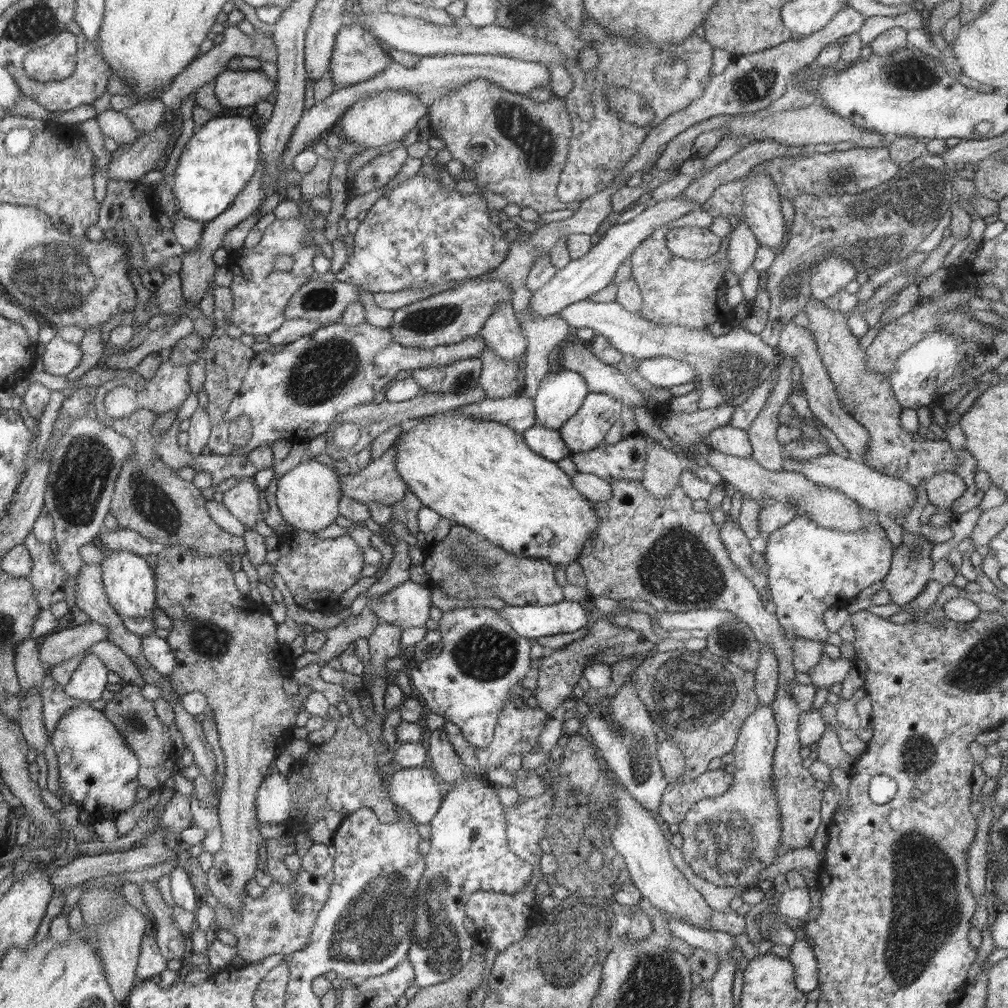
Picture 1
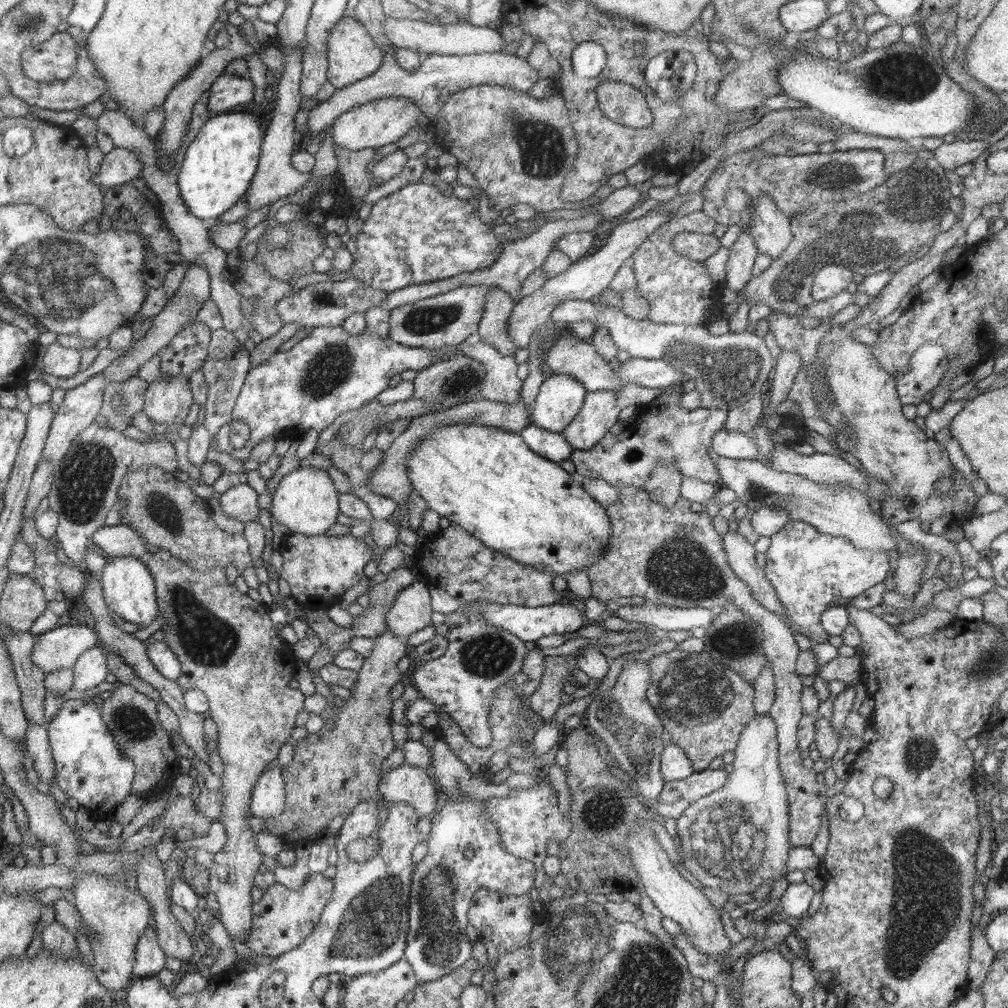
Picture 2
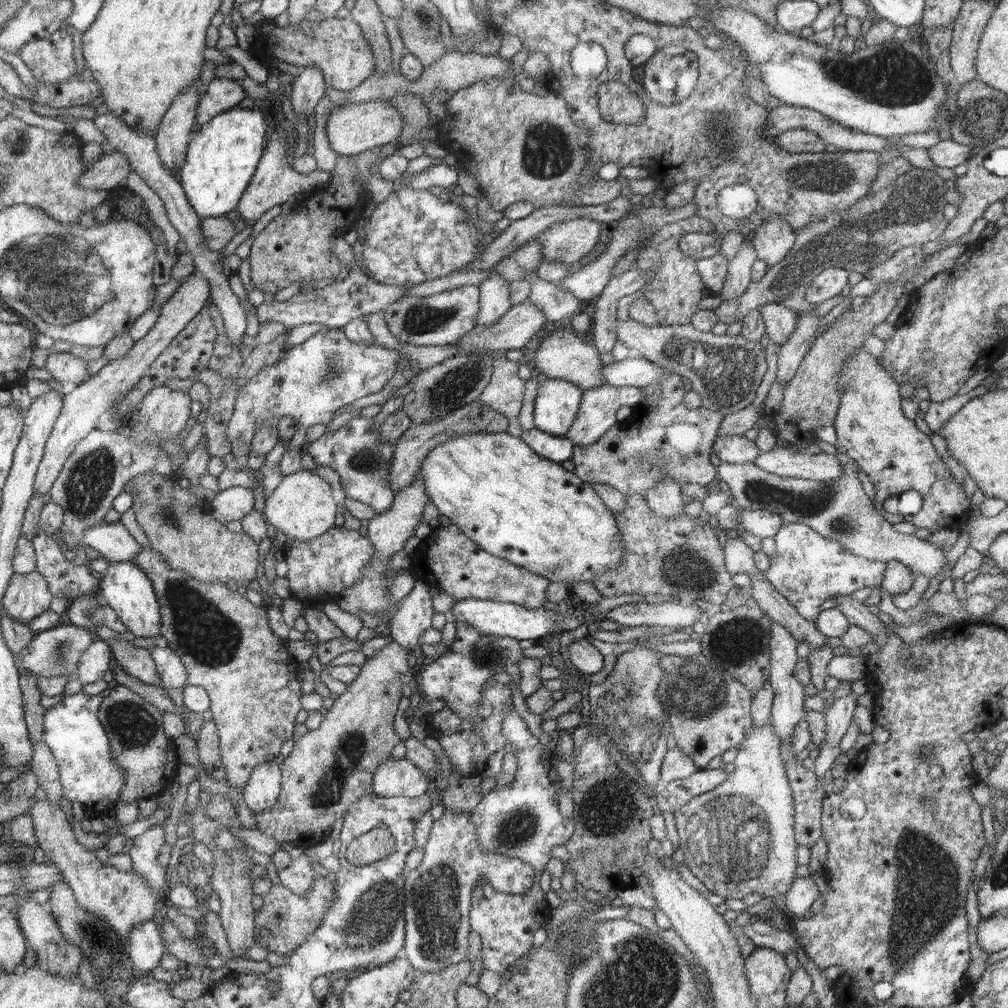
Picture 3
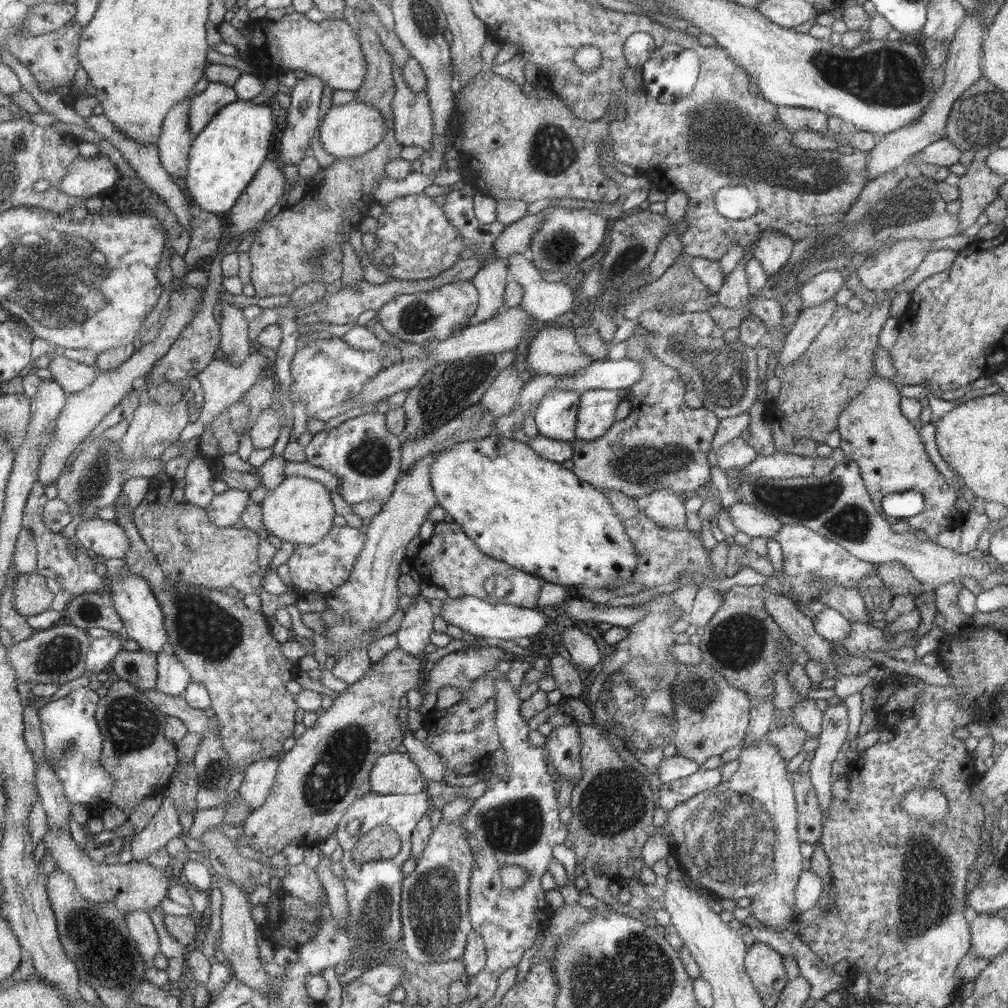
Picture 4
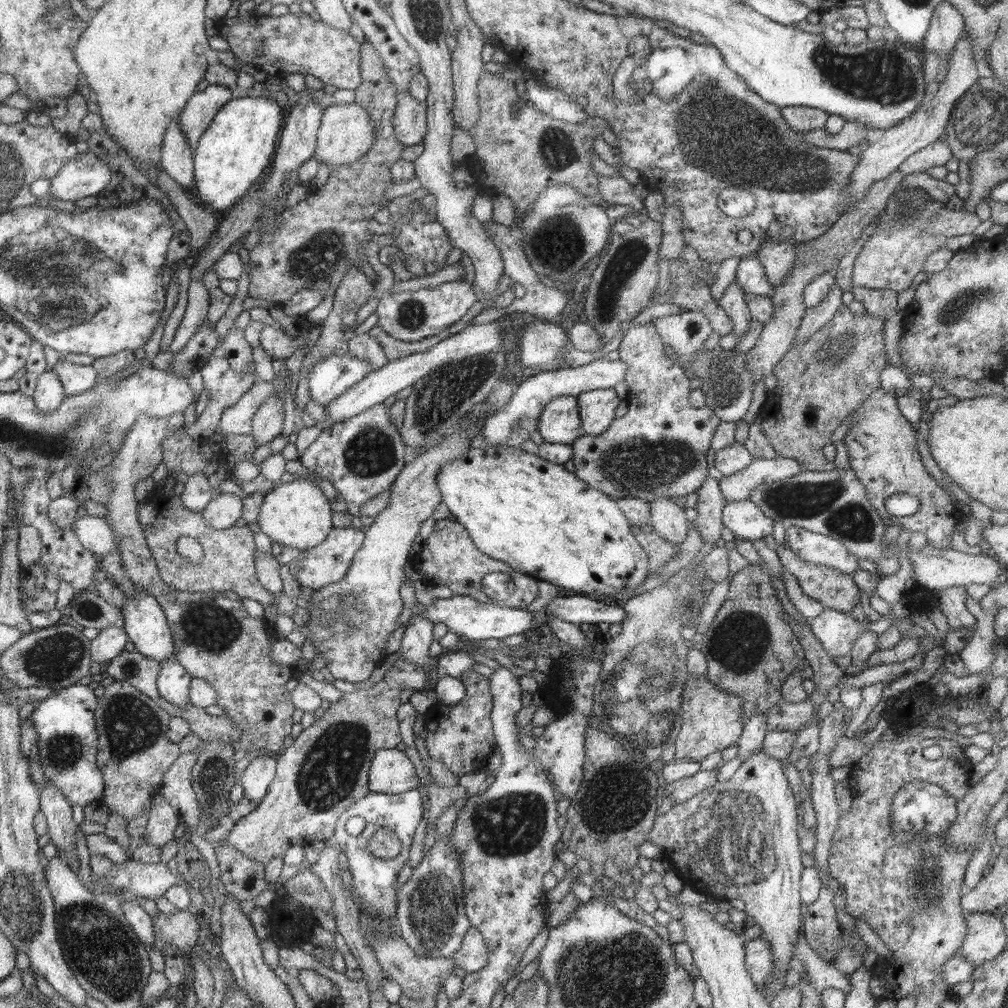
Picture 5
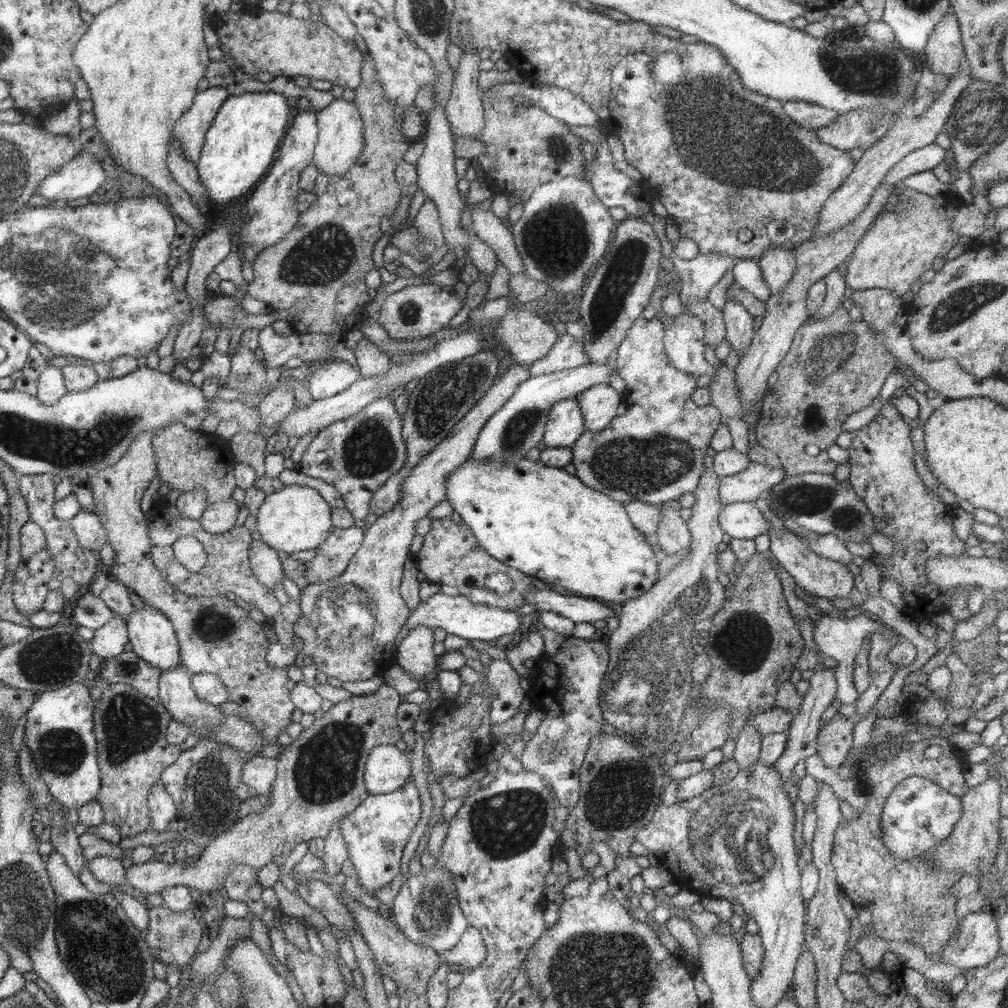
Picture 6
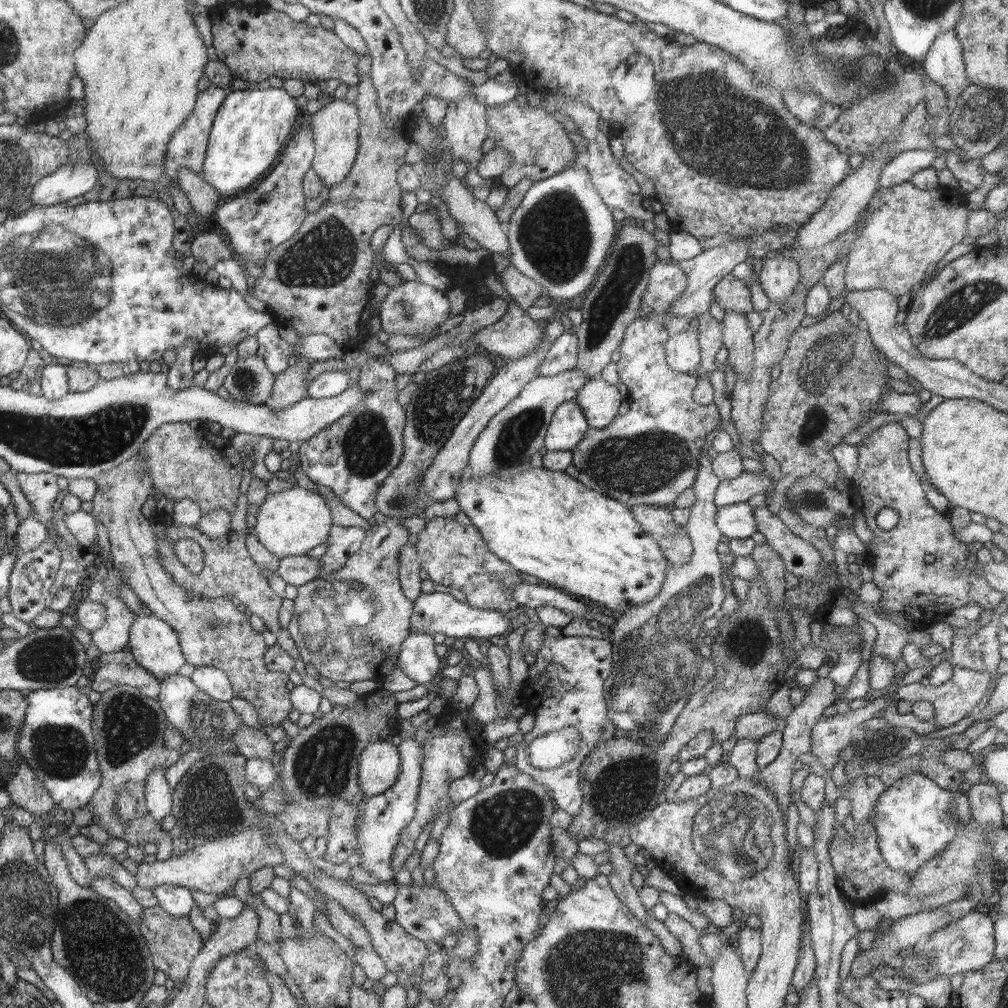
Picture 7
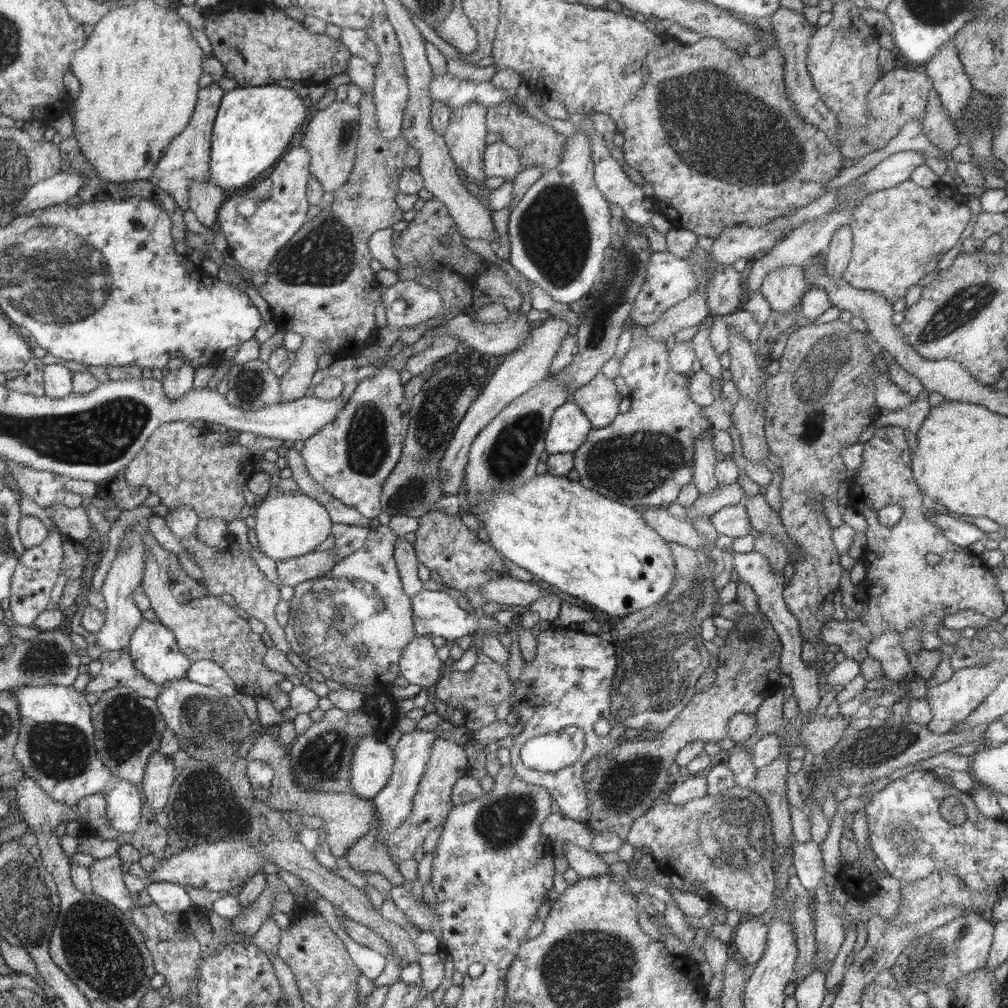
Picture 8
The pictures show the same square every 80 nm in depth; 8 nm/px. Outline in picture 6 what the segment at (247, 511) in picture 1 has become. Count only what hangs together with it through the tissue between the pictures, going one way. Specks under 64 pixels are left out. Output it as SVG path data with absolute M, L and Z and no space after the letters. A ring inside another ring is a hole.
M231 498L208 504L199 521L210 534L222 534L237 526L240 506Z

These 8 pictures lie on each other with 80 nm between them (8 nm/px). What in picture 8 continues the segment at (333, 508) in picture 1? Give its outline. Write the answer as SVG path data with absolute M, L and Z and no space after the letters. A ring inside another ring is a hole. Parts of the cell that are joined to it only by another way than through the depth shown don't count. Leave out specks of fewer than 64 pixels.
M301 492L266 494L264 501L256 509L254 530L259 550L276 562L312 553L333 532L330 517L329 511L317 499Z

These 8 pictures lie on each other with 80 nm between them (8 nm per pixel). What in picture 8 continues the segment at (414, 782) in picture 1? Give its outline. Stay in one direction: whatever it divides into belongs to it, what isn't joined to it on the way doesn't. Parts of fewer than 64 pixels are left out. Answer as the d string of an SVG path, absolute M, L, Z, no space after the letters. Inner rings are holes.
M362 738L352 757L353 793L365 799L373 799L389 782L393 774L396 754L382 739Z

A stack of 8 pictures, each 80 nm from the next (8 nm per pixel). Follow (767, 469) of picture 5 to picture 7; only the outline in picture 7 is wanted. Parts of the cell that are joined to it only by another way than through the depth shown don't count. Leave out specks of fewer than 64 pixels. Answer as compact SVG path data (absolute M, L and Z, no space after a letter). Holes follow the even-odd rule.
M767 471L747 473L732 480L721 480L715 492L714 504L717 508L747 501L751 496L771 485L771 478Z

